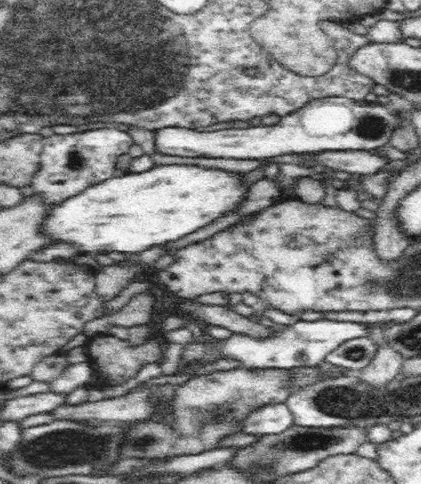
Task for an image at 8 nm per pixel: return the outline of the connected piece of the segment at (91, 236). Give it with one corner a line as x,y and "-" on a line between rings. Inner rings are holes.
159,165
145,173
119,175
123,177
113,177
107,183
93,187
91,191
83,191
81,195
54,204
51,215
45,219
45,232
53,238
59,238
59,241
77,243
81,247
77,251
87,251
87,255
91,255
93,251
137,253
153,245
183,239
229,213
241,211
243,203
247,203
252,185
245,180
245,173
233,173
199,165

